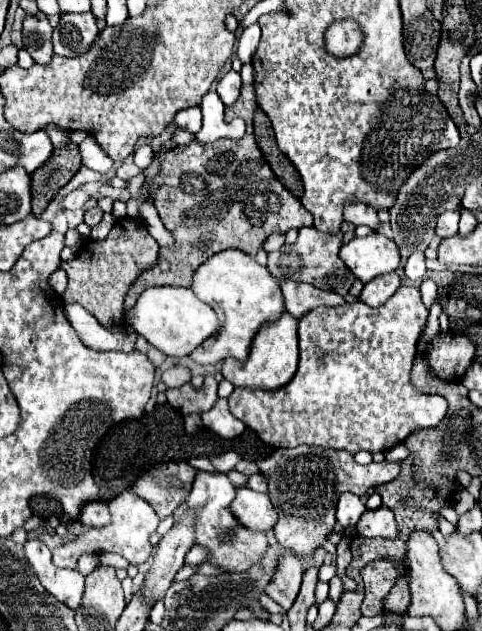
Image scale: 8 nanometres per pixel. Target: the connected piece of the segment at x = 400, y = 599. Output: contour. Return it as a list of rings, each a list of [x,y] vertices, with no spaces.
[[[402,573],[402,575],[396,579],[396,583],[394,583],[390,595],[384,599],[384,611],[386,611],[386,613],[394,613],[394,615],[404,615],[406,609],[408,609],[408,605],[410,605],[408,573]]]

